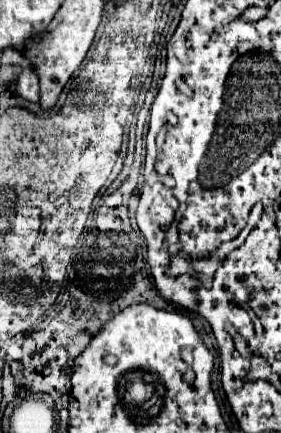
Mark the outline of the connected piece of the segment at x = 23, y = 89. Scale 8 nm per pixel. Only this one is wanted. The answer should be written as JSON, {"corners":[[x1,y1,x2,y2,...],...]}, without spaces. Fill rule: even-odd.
{"corners":[[25,66,21,70,21,76,17,80,17,96,29,102,39,102,39,82,31,66]]}

